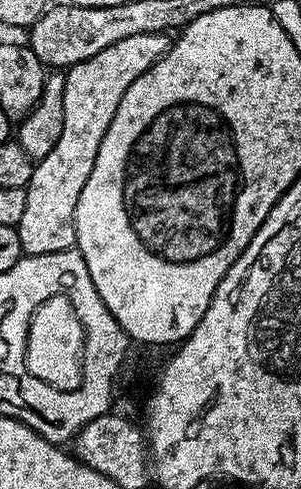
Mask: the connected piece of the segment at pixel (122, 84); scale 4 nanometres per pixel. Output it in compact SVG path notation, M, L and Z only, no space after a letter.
M141 33L120 39L120 43L104 47L100 55L92 55L92 59L84 59L65 70L64 131L60 131L60 139L56 147L52 147L52 152L35 164L32 179L25 188L28 204L16 226L23 254L35 257L75 248L76 203L80 199L80 191L84 191L84 183L88 183L88 175L92 175L92 167L96 163L100 143L112 123L112 115L116 115L116 107L120 107L124 91L128 91L128 87L132 87L134 80L144 75L144 71L151 69L166 54L167 48L166 33Z

